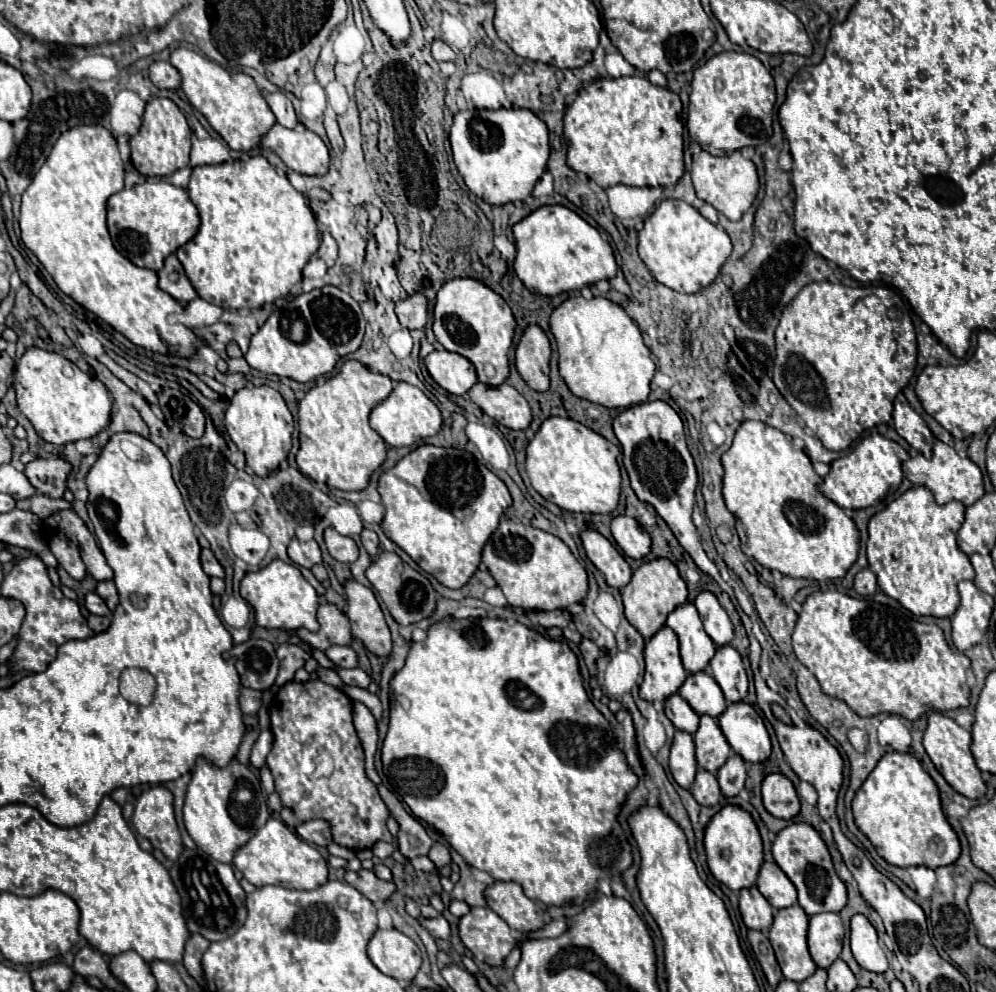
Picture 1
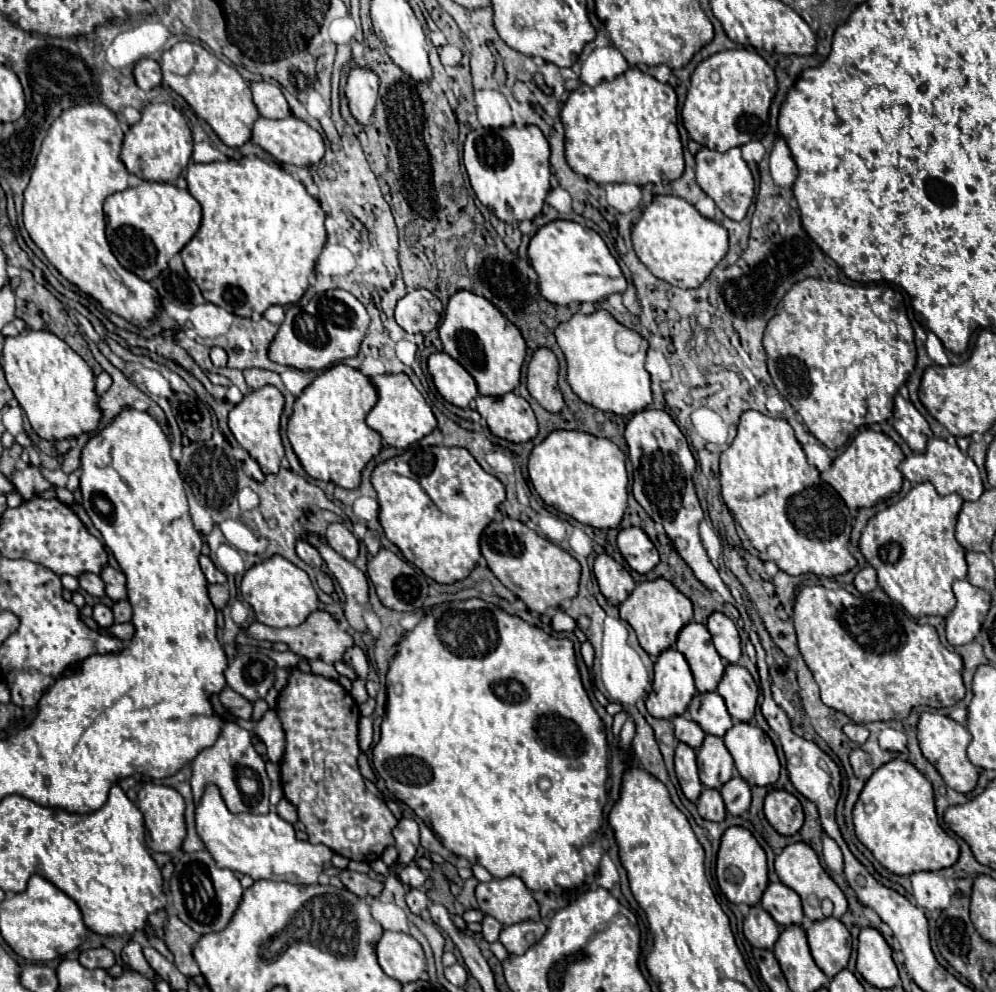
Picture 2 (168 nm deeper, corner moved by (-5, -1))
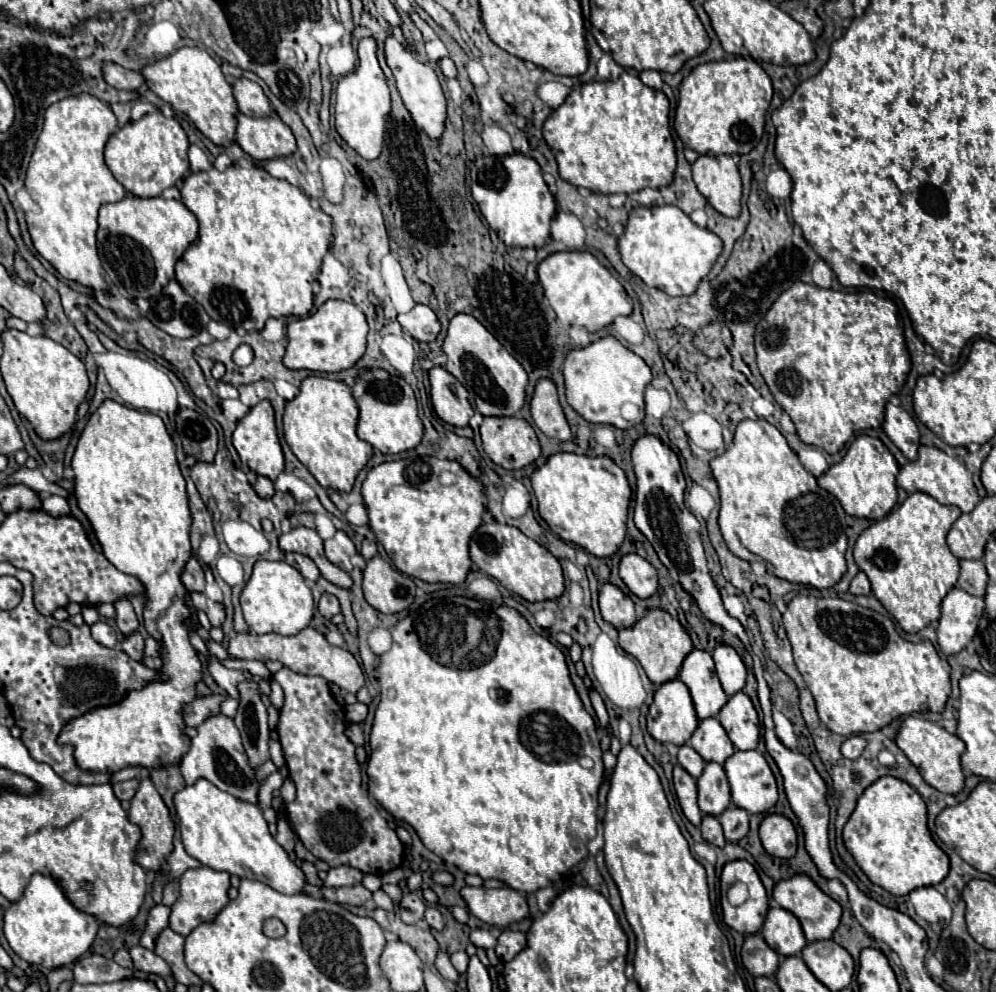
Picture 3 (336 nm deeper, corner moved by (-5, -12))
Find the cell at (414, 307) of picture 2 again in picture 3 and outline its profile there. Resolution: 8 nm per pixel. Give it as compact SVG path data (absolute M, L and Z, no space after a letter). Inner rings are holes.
M415 304L409 312L399 314L397 320L417 342L433 342L441 330L437 314L425 304Z

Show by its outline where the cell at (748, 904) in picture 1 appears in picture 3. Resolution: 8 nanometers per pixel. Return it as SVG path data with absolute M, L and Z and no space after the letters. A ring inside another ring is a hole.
M759 932L745 936L741 960L753 976L771 976L779 966L779 954L763 940Z

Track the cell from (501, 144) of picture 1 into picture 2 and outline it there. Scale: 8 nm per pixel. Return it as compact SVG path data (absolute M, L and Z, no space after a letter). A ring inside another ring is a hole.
M507 127L507 129L475 129L465 139L463 163L477 199L501 221L521 223L533 221L551 189L549 143L539 127Z

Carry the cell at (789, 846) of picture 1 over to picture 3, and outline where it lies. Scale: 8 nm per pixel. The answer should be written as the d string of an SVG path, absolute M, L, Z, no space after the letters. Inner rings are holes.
M797 874L797 876L789 878L789 880L777 882L775 888L773 888L773 898L779 902L781 908L793 912L799 918L801 928L805 932L805 938L809 942L831 938L833 932L839 926L839 920L841 920L841 906L839 906L839 902L835 902L831 896L827 896L807 874Z

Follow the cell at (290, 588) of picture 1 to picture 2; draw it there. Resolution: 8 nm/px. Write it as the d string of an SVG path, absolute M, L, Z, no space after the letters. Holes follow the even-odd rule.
M273 555L269 559L253 565L243 575L241 595L253 607L257 621L263 625L269 625L269 627L299 625L307 619L309 613L317 611L317 603L319 603L309 575L281 555Z

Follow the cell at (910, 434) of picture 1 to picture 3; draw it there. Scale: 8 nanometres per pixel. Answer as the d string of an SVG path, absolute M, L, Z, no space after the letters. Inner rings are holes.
M887 404L885 410L885 424L883 424L887 436L893 440L893 444L905 454L909 460L917 460L917 448L919 448L919 428L915 420L895 404Z

